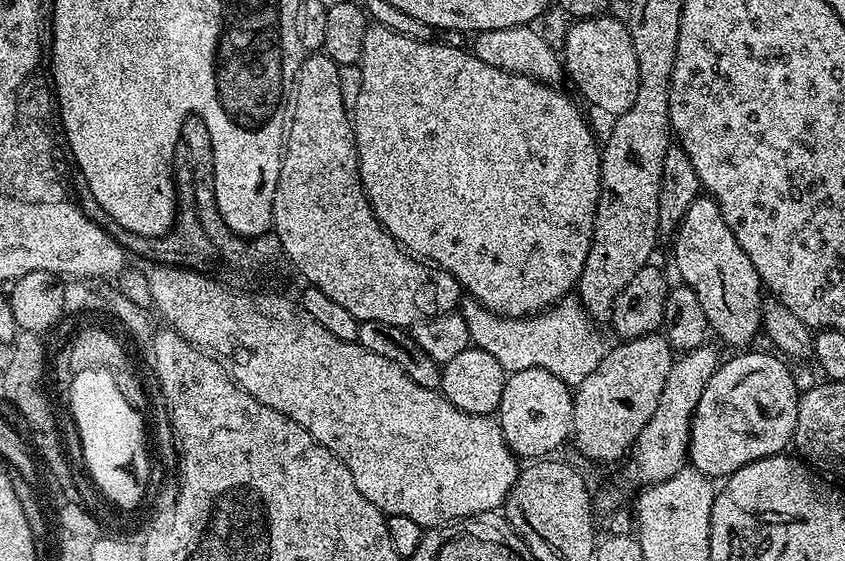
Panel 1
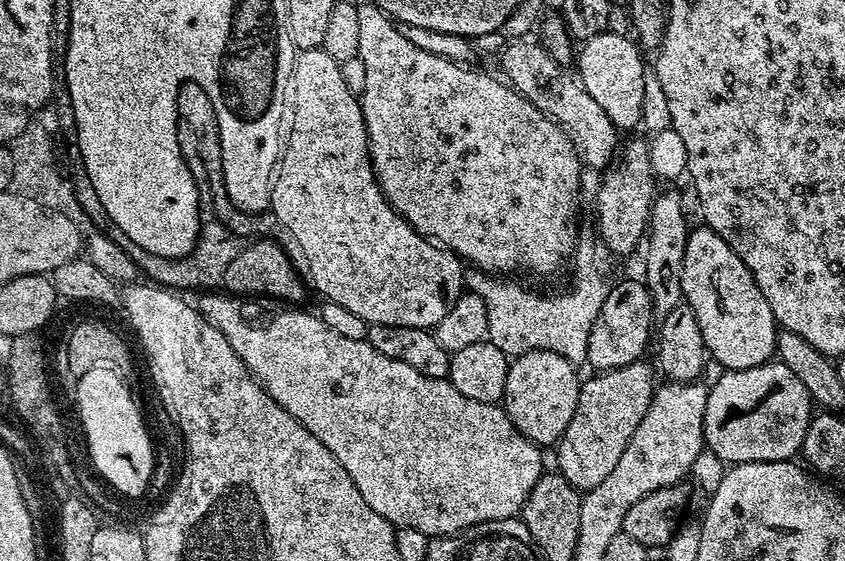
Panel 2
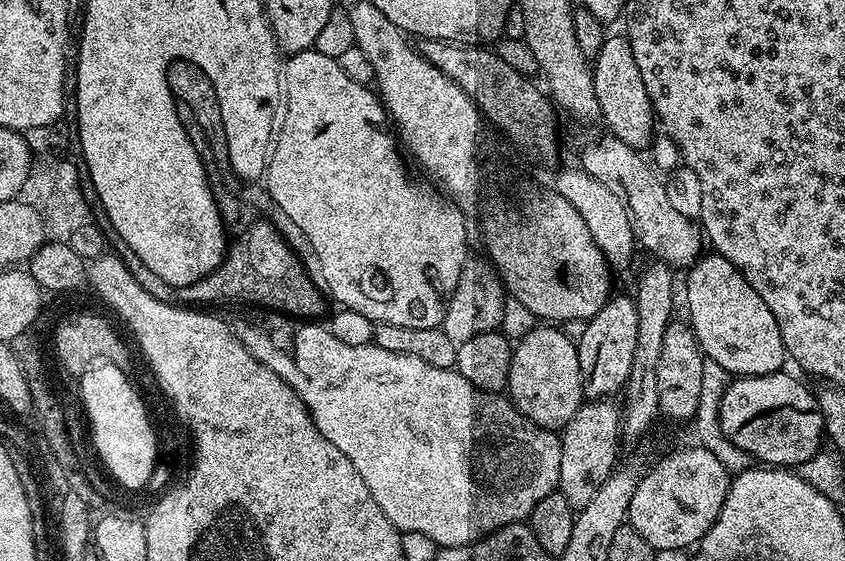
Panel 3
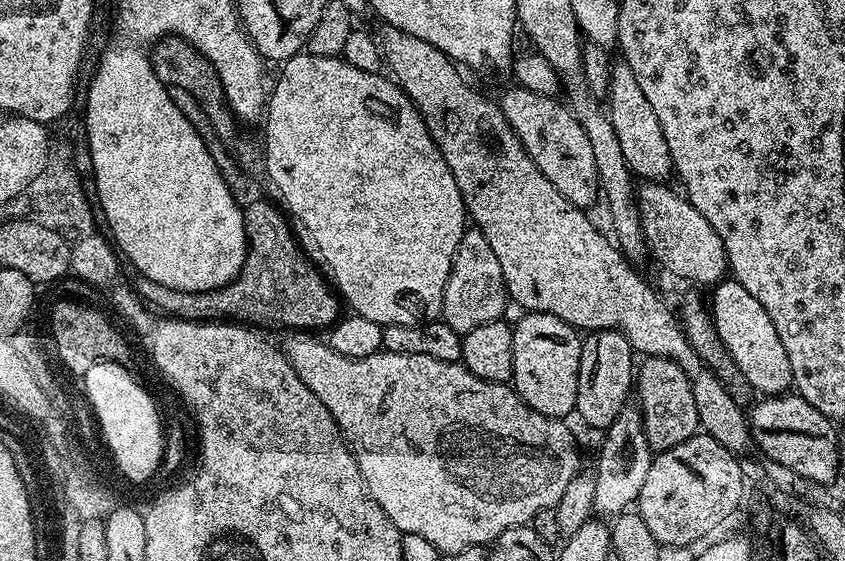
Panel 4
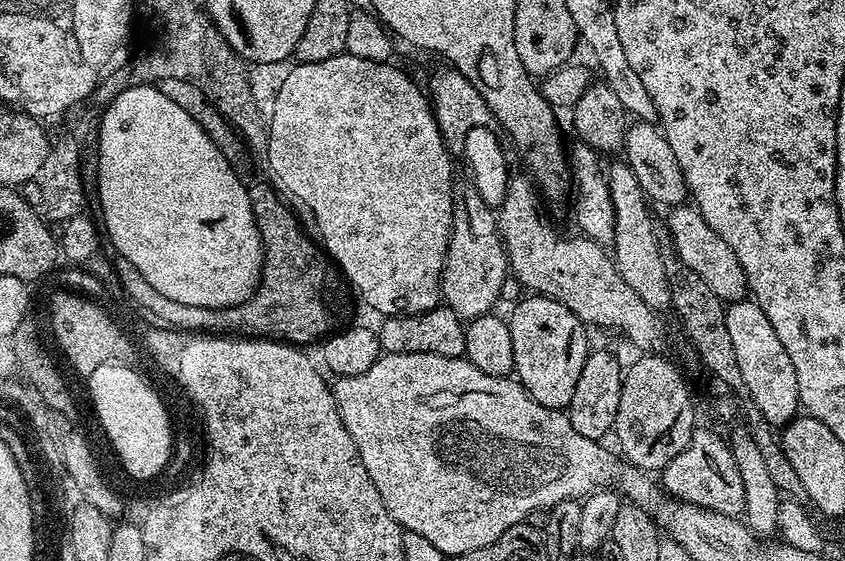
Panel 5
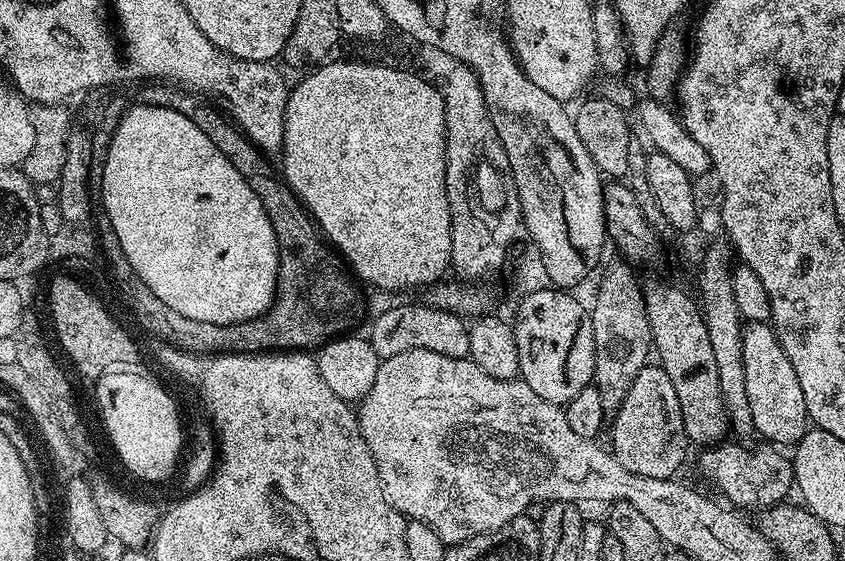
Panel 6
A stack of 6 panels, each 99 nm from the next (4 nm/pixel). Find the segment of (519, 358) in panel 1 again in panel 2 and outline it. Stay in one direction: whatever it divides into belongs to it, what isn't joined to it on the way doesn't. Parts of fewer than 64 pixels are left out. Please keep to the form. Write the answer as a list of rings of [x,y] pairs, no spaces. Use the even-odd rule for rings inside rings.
[[[592,226],[581,227],[574,249],[576,277],[572,280],[572,289],[561,296],[539,296],[536,292],[527,292],[522,285],[515,284],[512,278],[497,278],[492,274],[477,275],[476,284],[471,285],[470,291],[478,294],[478,298],[482,298],[486,304],[486,339],[509,358],[533,352],[535,348],[545,348],[554,354],[562,354],[572,364],[583,365],[588,359],[588,343],[594,318],[598,318],[598,310],[602,310],[602,302],[606,302],[610,287],[609,281],[604,281],[596,265],[600,248],[602,244],[597,229]]]

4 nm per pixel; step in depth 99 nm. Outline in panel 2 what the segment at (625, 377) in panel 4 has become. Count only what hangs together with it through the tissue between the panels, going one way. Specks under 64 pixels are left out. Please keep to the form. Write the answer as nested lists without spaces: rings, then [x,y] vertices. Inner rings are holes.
[[[643,279],[620,280],[617,284],[613,283],[606,294],[606,302],[602,302],[602,310],[598,310],[598,318],[594,318],[594,326],[590,330],[587,367],[592,367],[596,372],[609,372],[615,368],[630,366],[645,355],[643,352],[647,348],[649,351],[653,336],[652,303]]]

